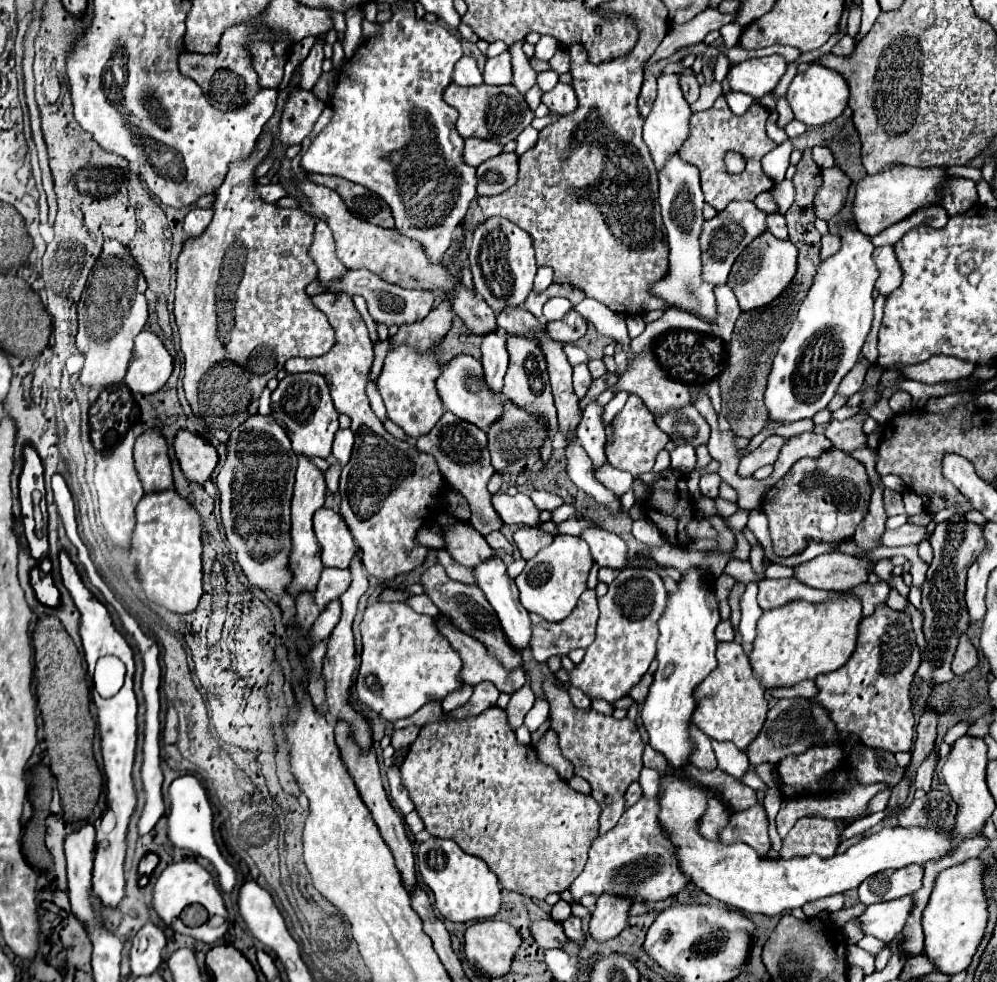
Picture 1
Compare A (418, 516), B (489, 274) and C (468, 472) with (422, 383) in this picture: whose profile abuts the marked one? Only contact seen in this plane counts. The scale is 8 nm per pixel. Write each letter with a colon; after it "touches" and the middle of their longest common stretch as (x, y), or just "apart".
A: touches (400, 428)
B: apart
C: touches (432, 429)

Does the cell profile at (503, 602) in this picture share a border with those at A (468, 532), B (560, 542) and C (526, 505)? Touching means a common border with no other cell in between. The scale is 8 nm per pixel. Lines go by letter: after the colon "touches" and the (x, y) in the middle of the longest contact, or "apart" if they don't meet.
A: touches (483, 561)
B: touches (519, 598)
C: apart

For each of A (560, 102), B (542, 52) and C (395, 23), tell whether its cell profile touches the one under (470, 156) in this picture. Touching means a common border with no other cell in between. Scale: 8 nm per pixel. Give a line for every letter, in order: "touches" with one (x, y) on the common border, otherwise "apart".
A: apart
B: apart
C: touches (463, 157)

